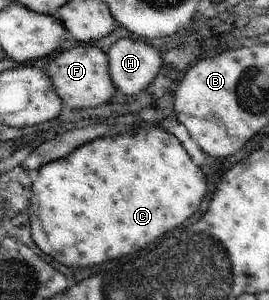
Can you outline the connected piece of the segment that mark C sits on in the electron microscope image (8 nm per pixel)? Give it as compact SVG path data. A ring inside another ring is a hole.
M160 127L141 128L131 134L116 133L118 136L108 136L108 138L100 138L100 140L93 140L86 143L86 146L74 149L70 154L70 160L68 158L58 159L52 161L47 165L44 165L39 169L38 180L32 184L32 192L30 197L29 208L29 227L31 228L31 237L35 242L35 245L48 256L52 256L54 260L58 260L60 264L66 266L100 266L104 262L110 262L110 260L120 260L124 256L132 256L140 250L144 250L146 246L154 244L158 238L162 238L166 232L172 232L174 228L178 228L182 222L194 222L194 218L198 216L200 210L200 204L202 200L206 198L206 192L208 192L208 186L206 185L206 175L204 170L200 170L196 164L192 161L190 155L184 146L178 141L178 138L168 131L165 132Z

